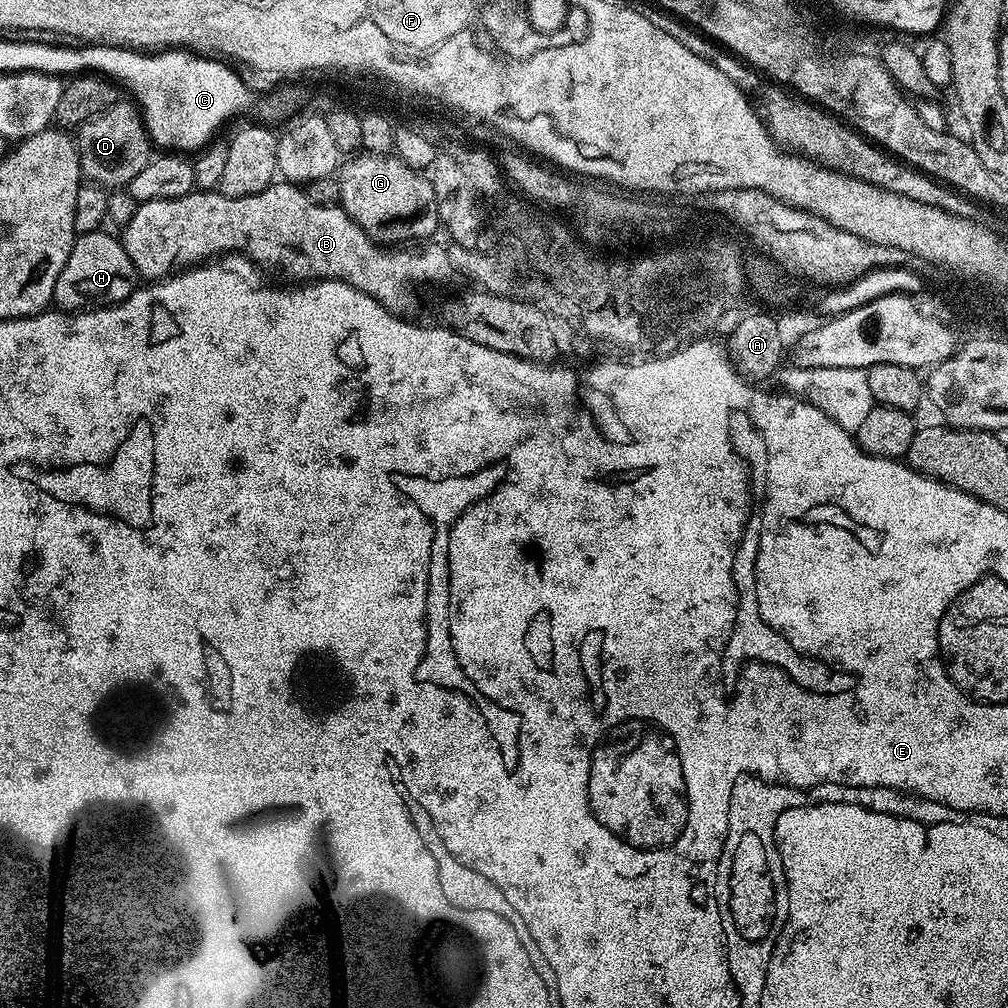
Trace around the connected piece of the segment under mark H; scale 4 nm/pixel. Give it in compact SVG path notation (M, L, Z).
M108 230L82 232L70 250L70 258L66 258L66 266L62 266L62 274L58 274L52 299L61 309L80 310L85 306L122 304L137 287L136 267L121 241L117 237L115 240Z

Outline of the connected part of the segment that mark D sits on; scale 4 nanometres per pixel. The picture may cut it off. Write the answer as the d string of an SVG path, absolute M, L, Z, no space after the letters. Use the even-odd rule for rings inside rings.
M122 98L114 106L107 108L94 119L81 124L78 129L78 147L80 149L80 170L85 181L100 185L105 190L123 189L154 159L154 145L144 128L139 107L131 99Z

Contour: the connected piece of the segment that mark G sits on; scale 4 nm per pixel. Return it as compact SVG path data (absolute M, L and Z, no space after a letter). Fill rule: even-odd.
M365 151L363 154L353 155L343 161L338 172L338 179L340 181L339 207L344 209L344 213L350 219L358 222L358 226L362 226L362 230L371 240L377 242L420 242L425 238L435 237L432 235L435 234L436 228L438 232L441 227L438 202L431 179L421 169L406 166L406 162L402 162L395 154L377 154Z

